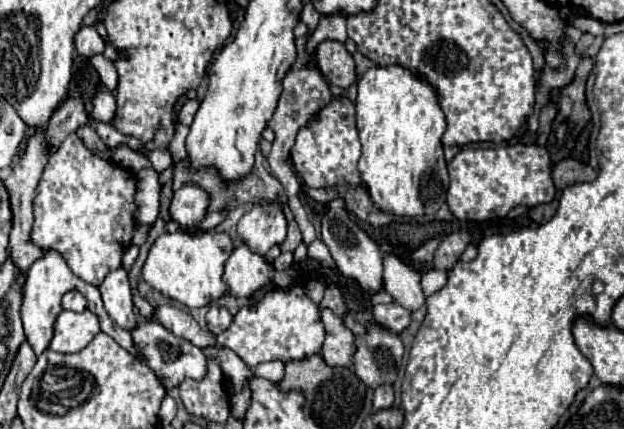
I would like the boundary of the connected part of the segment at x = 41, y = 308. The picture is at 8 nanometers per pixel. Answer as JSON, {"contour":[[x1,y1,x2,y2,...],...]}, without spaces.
{"contour":[[45,251,45,257,35,261,35,265,31,265,31,269,27,271,27,283,25,283,25,303,21,307,21,319,23,319,23,327,25,327,25,337,29,341,29,345,33,347,33,351,37,355,41,355,51,339,53,339,53,325,57,321,57,315,61,313,61,297,71,291,71,289,77,289,79,293,85,295,85,299,89,301,89,309,99,315,101,319,101,329,111,335,123,349,127,349,129,353,135,353,139,359,145,361,145,357,141,357,135,349,135,343,133,343,133,337,127,329,119,329,119,325,115,325,115,321,111,321,103,309,103,301,101,301,101,295,99,295,99,289,95,285,89,285,85,281,81,281,69,267,67,263,63,261,63,257,59,257,59,253,55,251]]}

